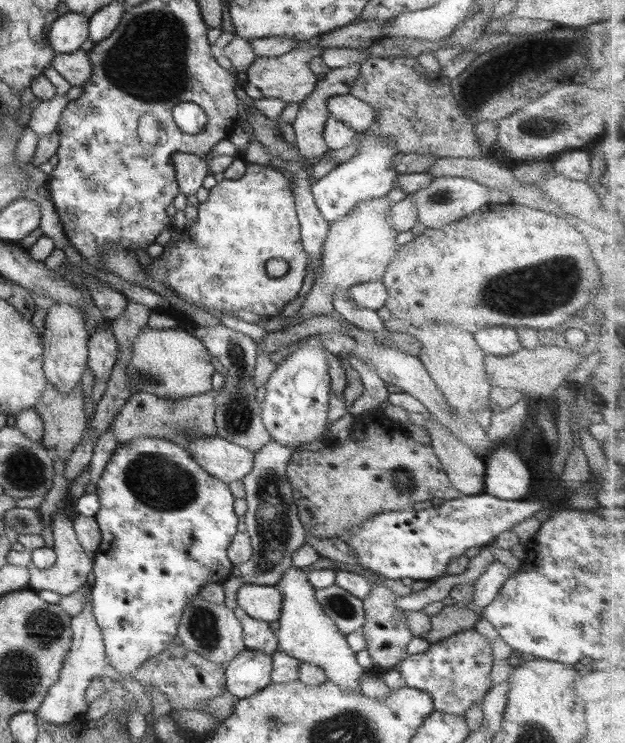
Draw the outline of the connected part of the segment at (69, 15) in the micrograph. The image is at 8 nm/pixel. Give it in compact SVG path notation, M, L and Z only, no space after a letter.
M68 11L59 16L48 31L48 42L58 54L72 54L89 39L89 18L78 12Z

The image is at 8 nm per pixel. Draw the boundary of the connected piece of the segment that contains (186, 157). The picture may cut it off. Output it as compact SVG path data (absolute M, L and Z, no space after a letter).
M178 153L173 156L177 186L184 195L197 195L207 176L206 160L195 154Z

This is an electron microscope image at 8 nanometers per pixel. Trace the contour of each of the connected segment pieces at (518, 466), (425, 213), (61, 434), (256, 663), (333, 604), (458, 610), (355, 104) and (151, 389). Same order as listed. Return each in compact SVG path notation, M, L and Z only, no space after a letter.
M500 442L484 459L484 493L506 500L521 500L530 492L532 472L507 444Z
M434 177L428 186L411 195L418 224L440 229L448 223L460 221L489 203L489 190L478 182L463 177Z
M82 382L78 383L70 393L62 393L52 383L48 383L44 389L43 396L40 397L40 401L32 408L44 422L42 444L50 452L53 460L60 458L63 463L68 461L68 457L74 452L74 447L80 444L88 422L84 406Z
M245 650L225 666L226 691L238 699L249 698L272 683L272 655Z
M336 583L326 588L316 589L314 598L344 637L362 629L365 622L362 599L340 588Z
M447 602L444 609L431 617L431 630L425 635L427 642L438 643L462 630L474 629L479 614L468 606Z
M350 93L330 97L326 103L329 116L334 116L340 122L346 122L357 133L364 132L376 121L377 112L368 104L362 102Z
M149 325L142 327L134 339L130 361L126 365L130 388L138 388L138 392L174 400L213 392L211 380L214 371L208 349L185 327L173 329L156 329Z

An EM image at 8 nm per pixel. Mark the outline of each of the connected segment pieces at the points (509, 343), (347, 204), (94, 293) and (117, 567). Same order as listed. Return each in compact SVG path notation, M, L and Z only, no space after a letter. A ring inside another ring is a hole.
M484 327L476 330L473 336L487 355L496 357L514 354L523 347L515 327Z
M363 136L361 152L357 156L350 159L348 163L335 166L320 180L311 180L310 190L322 217L329 223L340 221L352 215L361 203L386 197L394 187L398 176L391 168L392 158L395 158L397 154L398 152L385 136Z
M91 276L86 278L86 285L95 306L105 319L114 320L122 315L128 302L128 299L122 293L108 285L101 284Z
M138 436L130 442L116 447L108 464L104 466L102 478L95 483L96 493L100 497L100 510L93 516L98 521L101 532L101 542L97 552L93 556L93 571L95 581L91 585L90 596L93 615L100 626L105 645L105 654L112 668L116 669L117 674L124 678L131 676L144 662L147 662L152 656L160 655L160 652L168 650L175 643L176 633L182 619L184 607L188 605L188 599L198 595L200 587L208 582L224 583L230 575L234 565L228 558L228 544L238 532L238 516L234 513L234 495L232 495L229 485L216 480L216 477L210 475L202 469L194 457L185 448L170 442L164 438L144 438Z

